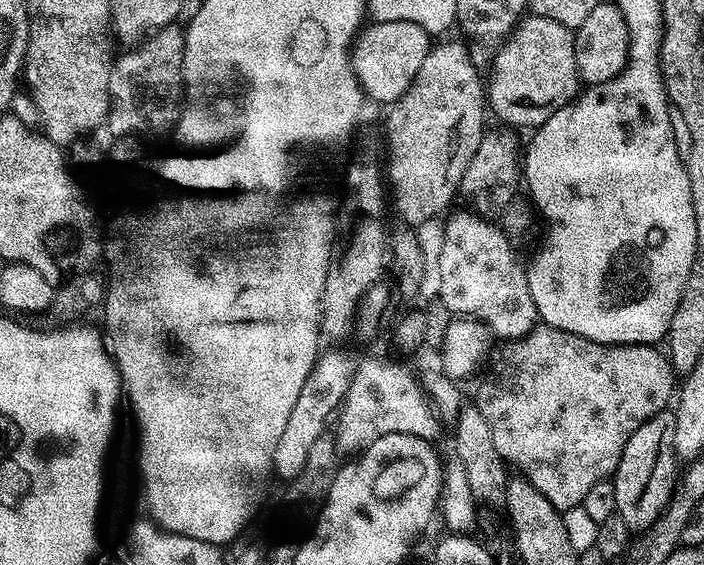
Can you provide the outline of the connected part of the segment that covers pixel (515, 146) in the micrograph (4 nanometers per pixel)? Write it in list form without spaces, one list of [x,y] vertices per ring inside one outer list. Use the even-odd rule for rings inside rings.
[[[496,126],[496,129],[485,131],[482,142],[470,158],[470,166],[466,166],[466,174],[460,183],[460,192],[468,195],[474,205],[475,211],[485,218],[499,217],[500,213],[506,210],[506,206],[511,200],[517,199],[519,190],[522,188],[522,140],[521,133],[511,126]]]

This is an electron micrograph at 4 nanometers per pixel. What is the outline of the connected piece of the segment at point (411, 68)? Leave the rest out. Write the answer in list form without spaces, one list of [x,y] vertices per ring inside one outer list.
[[[382,22],[369,23],[357,35],[351,49],[350,59],[356,81],[369,101],[377,100],[383,106],[390,106],[410,86],[417,76],[422,62],[426,62],[426,54],[430,47],[430,33],[422,30],[414,22]]]

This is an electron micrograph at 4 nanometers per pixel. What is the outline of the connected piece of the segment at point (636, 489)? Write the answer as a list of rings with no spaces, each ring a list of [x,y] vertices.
[[[665,410],[642,422],[642,426],[638,426],[634,434],[630,434],[630,442],[626,442],[624,453],[616,467],[614,498],[616,514],[626,522],[632,534],[639,534],[648,529],[672,501],[678,479],[678,457],[674,450],[675,429],[675,411]]]

